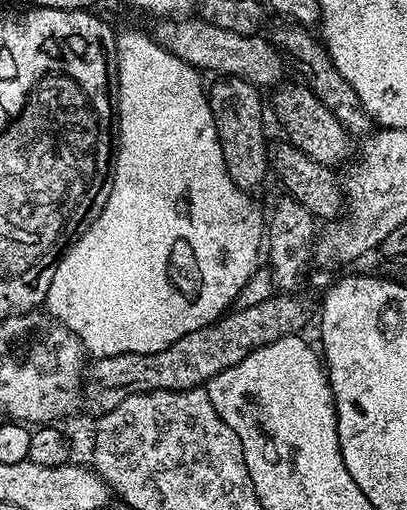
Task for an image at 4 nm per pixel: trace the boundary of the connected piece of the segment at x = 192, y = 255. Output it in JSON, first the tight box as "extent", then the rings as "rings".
{"extent":[45,31,264,358],"rings":[[[119,31],[117,33],[118,41],[118,55],[116,57],[116,165],[112,170],[112,183],[108,188],[108,202],[104,206],[104,210],[98,213],[98,217],[89,224],[86,228],[83,237],[80,242],[74,247],[74,252],[66,260],[66,264],[60,265],[60,271],[58,272],[58,280],[52,287],[52,292],[49,295],[49,301],[45,304],[45,311],[49,315],[53,316],[55,320],[59,320],[64,327],[68,330],[72,330],[72,334],[76,334],[76,338],[80,338],[82,347],[86,349],[87,353],[91,357],[101,358],[103,356],[119,356],[120,354],[152,354],[159,348],[165,348],[167,343],[172,340],[179,340],[184,338],[188,334],[192,334],[199,328],[199,326],[205,326],[213,324],[214,321],[222,319],[226,315],[228,309],[235,303],[238,295],[241,292],[241,288],[245,285],[246,280],[252,278],[255,271],[260,268],[260,262],[258,262],[258,255],[260,257],[264,252],[264,216],[254,209],[254,204],[250,201],[251,197],[247,193],[240,191],[239,188],[234,185],[232,178],[228,174],[228,170],[225,166],[225,158],[222,153],[222,147],[220,142],[216,139],[216,133],[214,131],[214,119],[212,118],[212,106],[210,105],[210,98],[208,95],[207,85],[204,83],[198,84],[198,76],[200,77],[199,69],[191,68],[188,62],[183,60],[174,59],[173,54],[166,51],[157,40],[154,39],[153,35],[146,36],[127,36],[126,33]]]}

